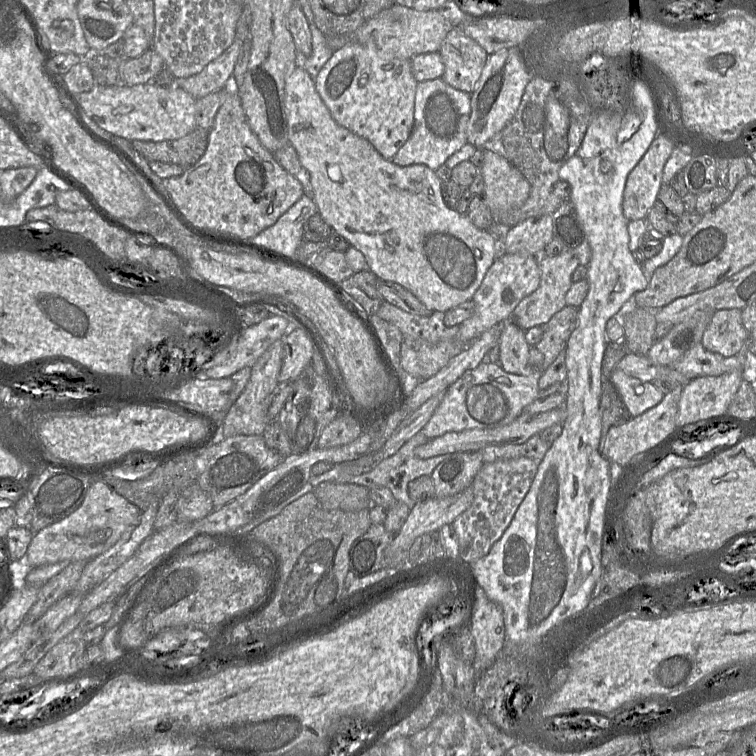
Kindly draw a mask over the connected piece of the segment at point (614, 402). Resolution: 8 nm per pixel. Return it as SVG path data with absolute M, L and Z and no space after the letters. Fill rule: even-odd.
M604 378L601 386L600 412L602 432L600 438L600 452L603 454L607 435L612 427L626 423L632 418L629 410L621 400L610 378Z

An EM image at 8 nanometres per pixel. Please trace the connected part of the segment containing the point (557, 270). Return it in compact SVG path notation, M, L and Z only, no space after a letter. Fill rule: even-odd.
M566 249L553 257L538 256L538 265L540 269L539 287L519 302L509 320L525 331L534 326L545 325L555 313L566 306L566 293L573 283L572 273L580 264L573 249Z

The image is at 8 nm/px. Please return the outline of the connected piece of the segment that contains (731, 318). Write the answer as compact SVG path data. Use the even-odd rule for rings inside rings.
M721 309L714 313L701 343L708 351L731 357L744 351L747 331L742 323L741 309Z

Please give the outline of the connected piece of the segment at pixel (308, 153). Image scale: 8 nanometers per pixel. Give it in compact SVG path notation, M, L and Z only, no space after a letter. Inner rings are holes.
M296 66L286 79L285 114L288 127L288 142L294 147L301 165L309 173L318 214L320 214L326 224L344 237L350 246L356 248L365 256L368 270L374 273L378 279L397 283L409 290L431 311L445 312L457 307L461 303L472 300L487 270L500 253L497 238L489 231L479 229L466 215L458 213L456 209L449 208L445 204L441 194L441 180L437 177L434 170L423 164L412 164L409 166L396 165L391 160L383 158L368 140L339 125L332 118L328 108L318 94L314 79L306 70L299 66Z

